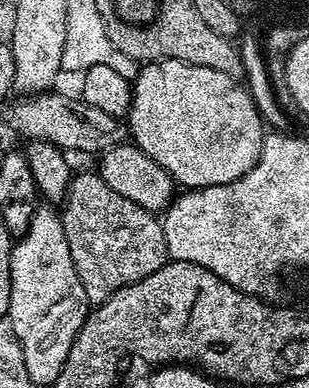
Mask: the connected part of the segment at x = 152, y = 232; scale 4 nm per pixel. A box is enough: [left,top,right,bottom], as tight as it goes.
[60,171,167,304]

